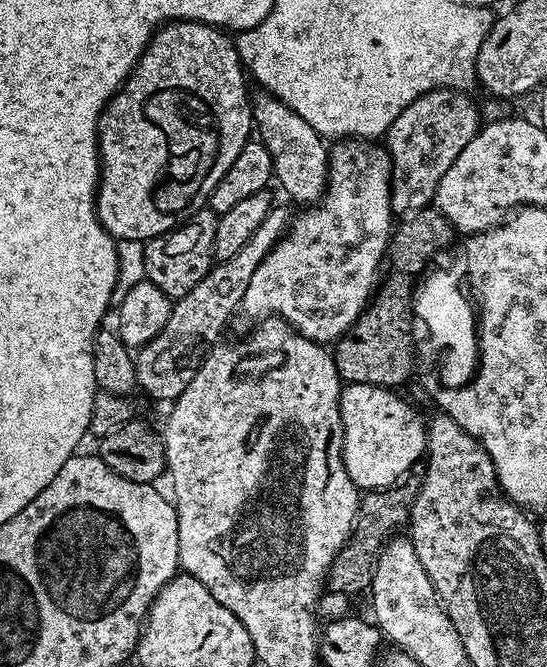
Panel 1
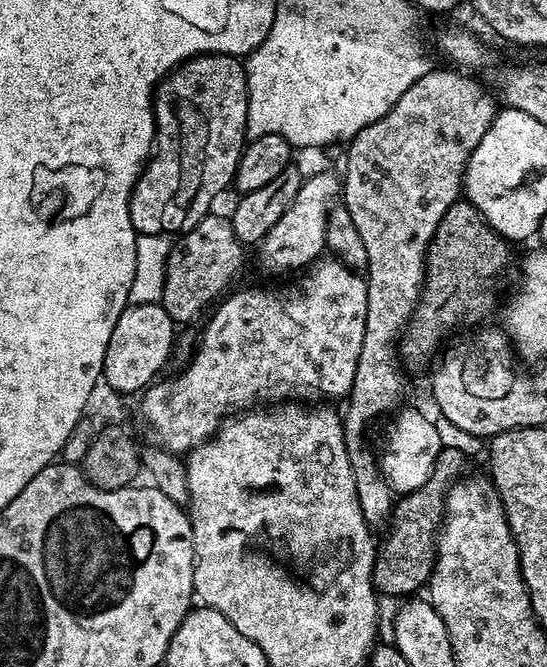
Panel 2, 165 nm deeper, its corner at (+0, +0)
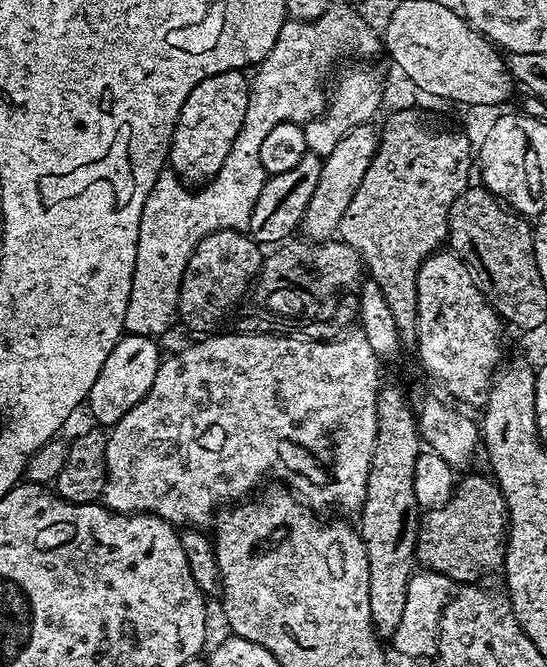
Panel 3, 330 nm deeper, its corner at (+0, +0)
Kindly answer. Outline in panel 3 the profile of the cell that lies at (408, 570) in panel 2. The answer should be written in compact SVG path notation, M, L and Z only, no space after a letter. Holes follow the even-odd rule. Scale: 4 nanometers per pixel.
M491 475L468 476L461 484L459 481L446 503L428 508L425 513L419 517L416 529L416 560L421 569L442 574L452 582L480 582L485 579L483 576L503 569L508 549L508 507L502 490Z

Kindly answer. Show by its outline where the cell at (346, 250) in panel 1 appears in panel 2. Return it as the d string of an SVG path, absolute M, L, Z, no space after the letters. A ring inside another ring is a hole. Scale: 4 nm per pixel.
M321 258L315 261L301 276L304 277L300 280L300 288L292 288L289 292L267 292L264 288L248 288L245 292L233 291L219 301L218 307L211 313L211 316L213 315L212 321L205 326L204 333L200 336L200 345L197 346L192 361L177 376L172 376L169 380L157 379L143 393L142 399L144 401L140 404L140 412L144 415L149 430L156 435L154 440L157 445L168 452L187 454L198 445L212 439L225 419L233 414L252 410L257 406L267 405L269 402L288 402L293 398L308 398L304 396L316 396L312 398L323 398L328 402L336 402L332 400L338 399L339 396L340 399L347 397L354 386L354 370L358 366L358 354L362 354L362 338L366 334L368 281L359 271L346 267L341 260L335 258Z

